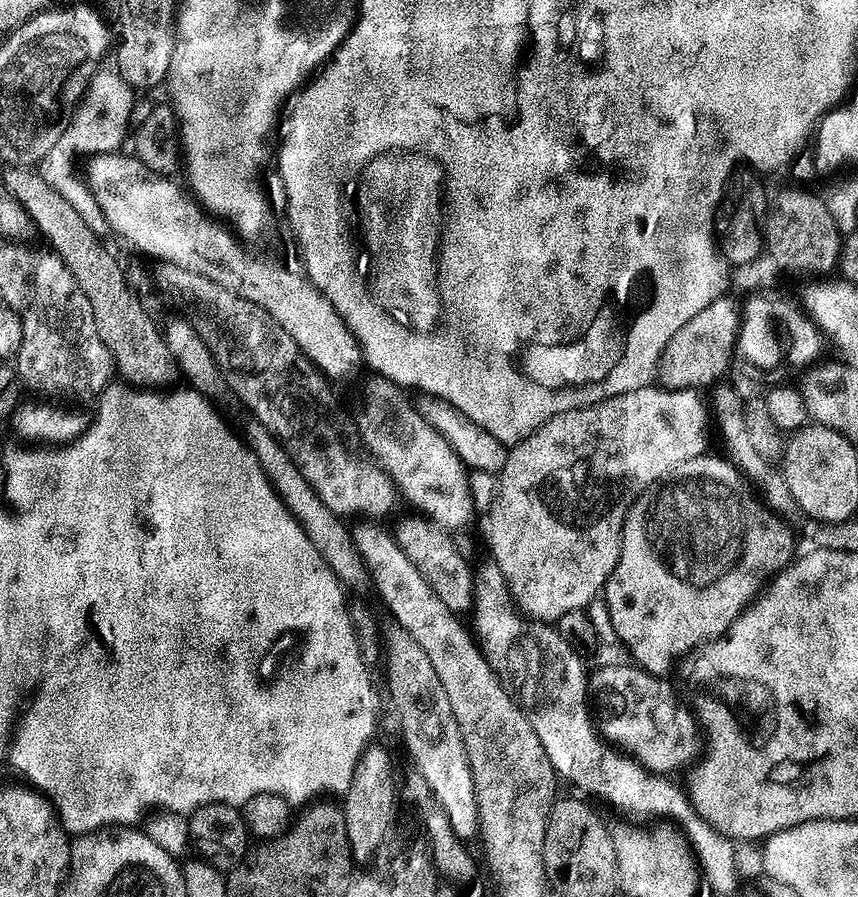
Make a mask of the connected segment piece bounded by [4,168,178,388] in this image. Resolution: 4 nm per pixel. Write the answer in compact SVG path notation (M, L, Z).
M28 168L11 172L14 173L4 180L8 191L27 210L37 233L40 232L48 240L47 245L62 258L78 288L86 294L98 338L110 352L117 375L121 375L125 383L138 388L159 388L168 383L178 369L165 337L128 288L117 260L99 243L101 237L86 226L74 206L38 172Z

